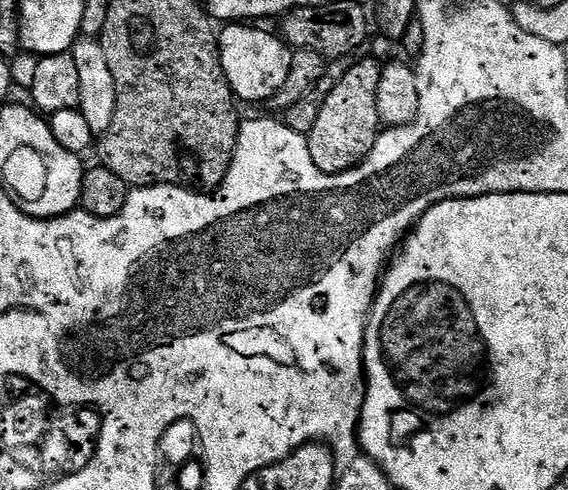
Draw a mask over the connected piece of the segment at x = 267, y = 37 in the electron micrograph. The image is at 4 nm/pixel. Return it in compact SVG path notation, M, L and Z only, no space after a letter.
M229 25L219 35L221 48L221 64L227 77L229 87L238 100L246 99L249 103L261 103L272 100L279 89L283 89L283 81L287 81L287 73L291 73L291 57L293 51L276 34L260 31L257 25Z

